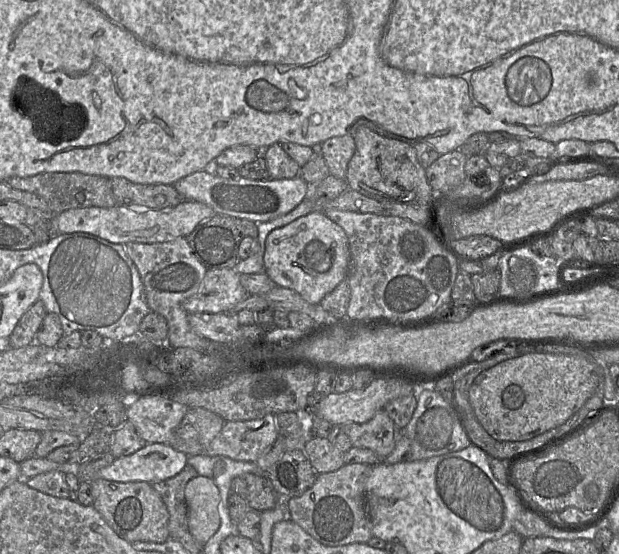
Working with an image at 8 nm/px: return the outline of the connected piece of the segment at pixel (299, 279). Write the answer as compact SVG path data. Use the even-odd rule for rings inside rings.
M313 210L286 226L272 230L266 238L263 260L264 272L276 286L294 290L308 303L317 305L348 277L348 238L344 230L324 212Z

